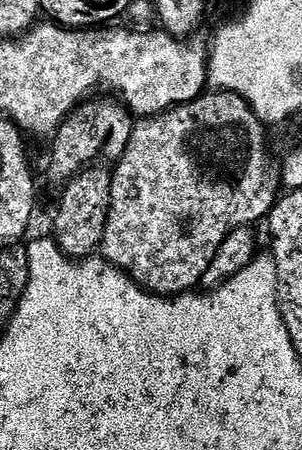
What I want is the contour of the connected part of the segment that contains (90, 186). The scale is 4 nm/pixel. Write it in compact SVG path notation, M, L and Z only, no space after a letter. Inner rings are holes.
M101 164L85 167L62 189L59 212L53 222L53 238L66 257L83 259L92 257L99 249L105 235L110 210L112 171Z

